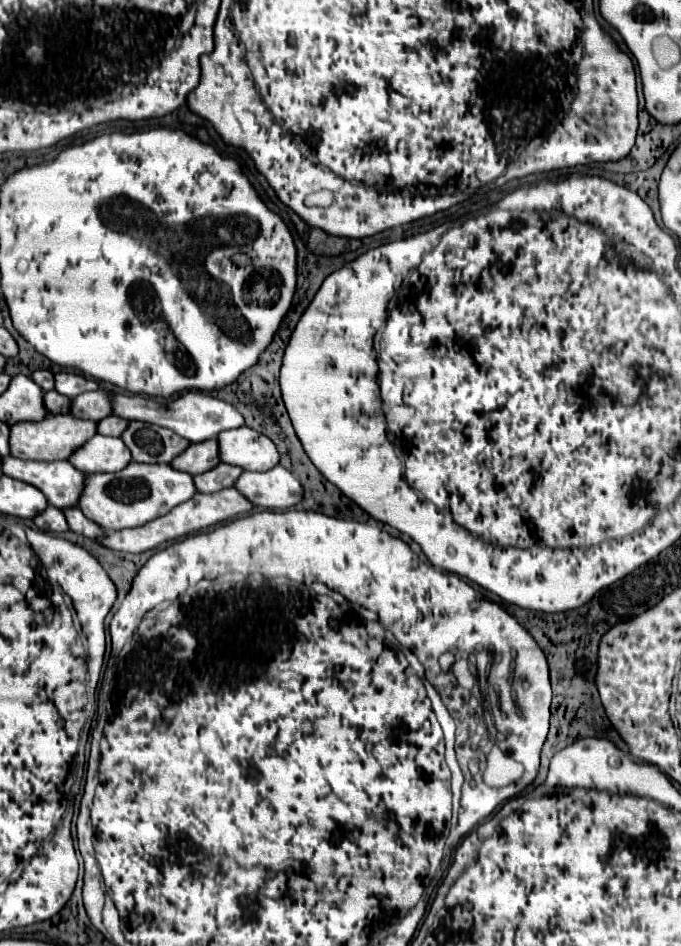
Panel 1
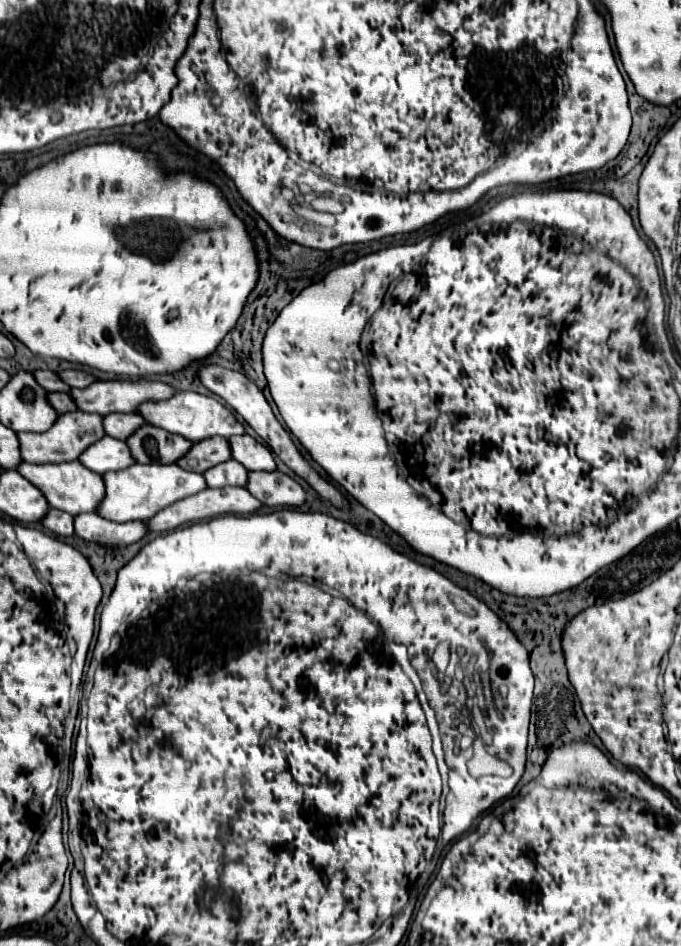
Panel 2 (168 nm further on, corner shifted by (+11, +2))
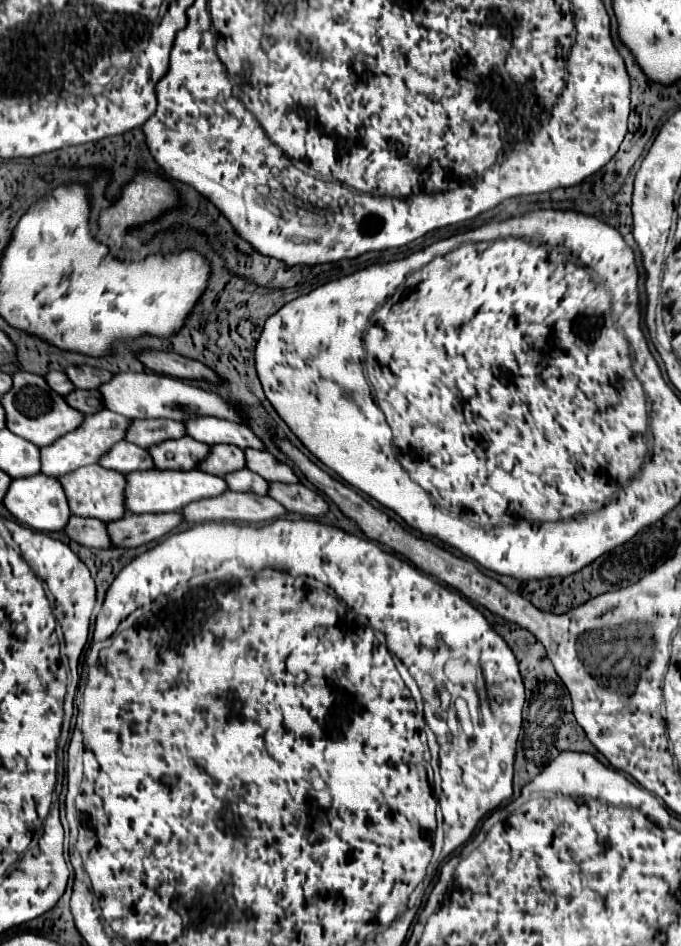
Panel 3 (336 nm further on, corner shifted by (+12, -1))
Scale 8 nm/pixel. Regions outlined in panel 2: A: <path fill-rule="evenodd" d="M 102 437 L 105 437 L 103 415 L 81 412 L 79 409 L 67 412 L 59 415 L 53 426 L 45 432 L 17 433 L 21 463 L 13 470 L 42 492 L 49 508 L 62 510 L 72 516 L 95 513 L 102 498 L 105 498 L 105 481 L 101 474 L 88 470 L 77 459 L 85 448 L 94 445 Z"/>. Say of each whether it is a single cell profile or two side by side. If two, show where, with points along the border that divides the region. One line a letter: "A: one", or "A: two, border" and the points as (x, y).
A: two, border (21, 461), (32, 463), (76, 461)

